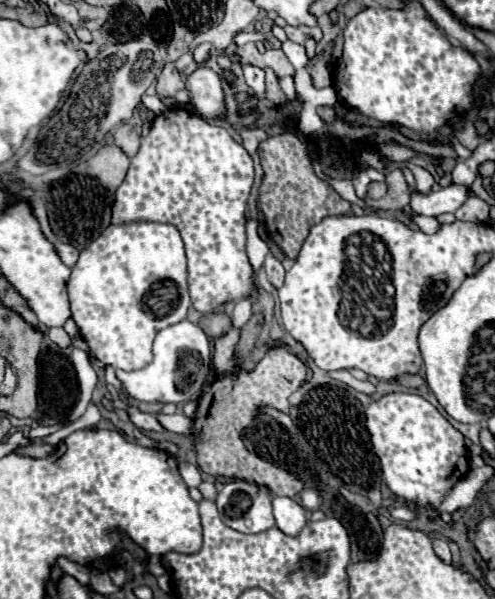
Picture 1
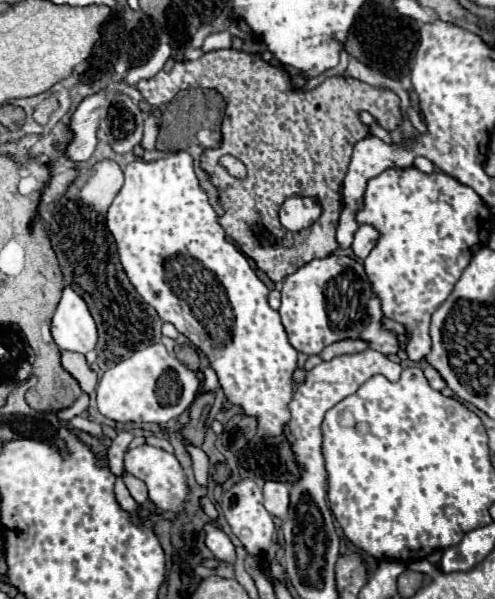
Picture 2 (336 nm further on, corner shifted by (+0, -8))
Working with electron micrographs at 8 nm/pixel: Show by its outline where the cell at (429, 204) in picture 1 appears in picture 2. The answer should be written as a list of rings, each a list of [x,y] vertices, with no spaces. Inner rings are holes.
[[[361,225],[361,227],[357,229],[355,241],[353,241],[353,245],[351,245],[353,251],[355,251],[355,257],[365,259],[365,257],[371,253],[371,249],[375,247],[379,235],[381,235],[381,233],[379,233],[373,225]]]

